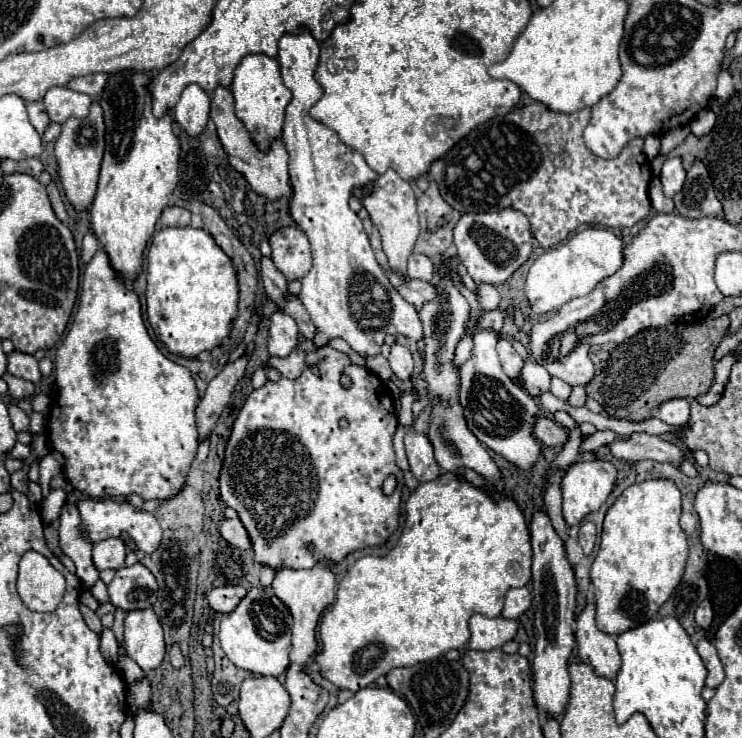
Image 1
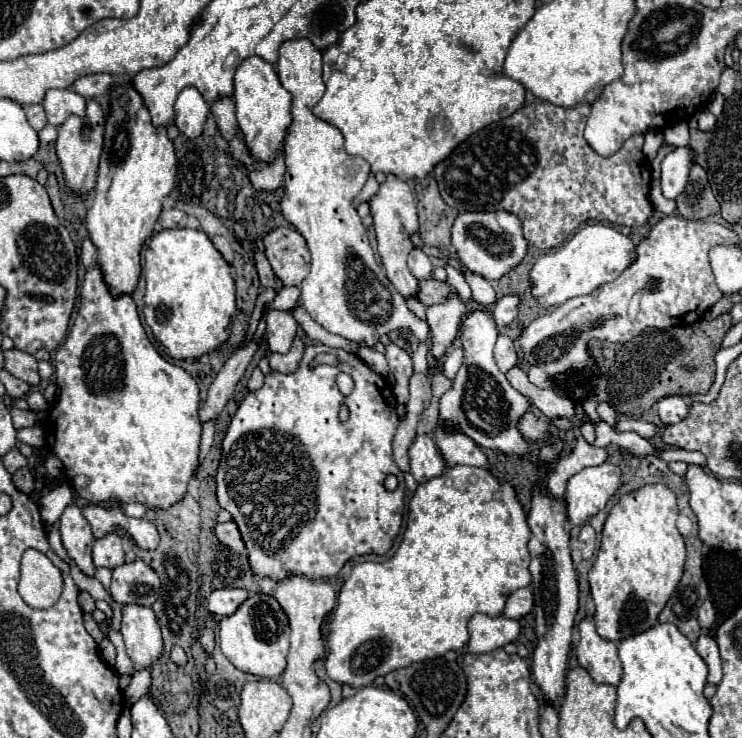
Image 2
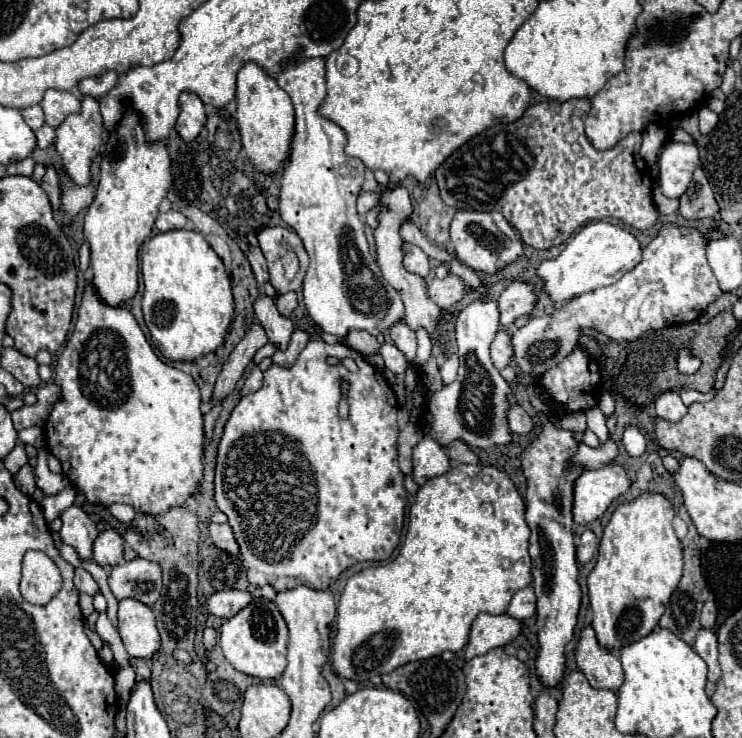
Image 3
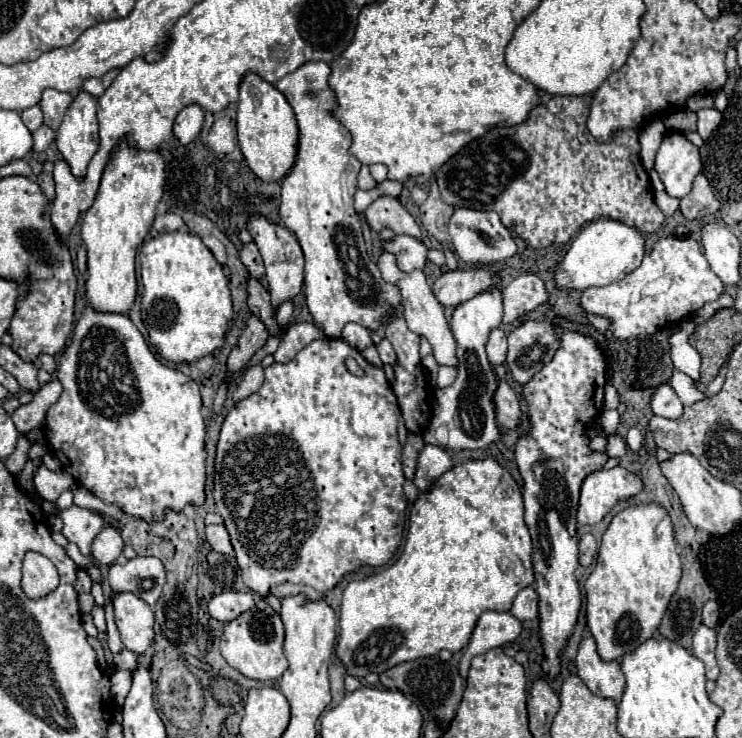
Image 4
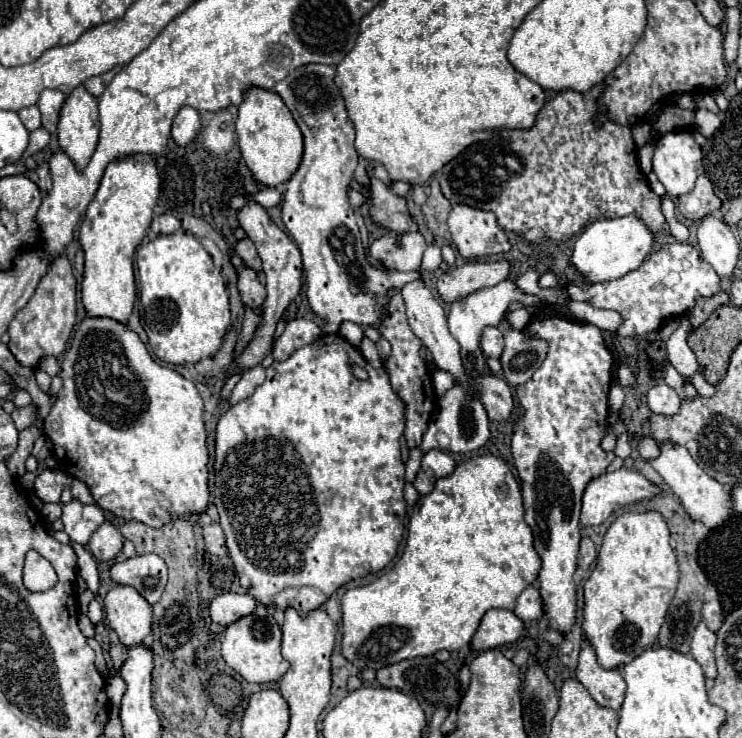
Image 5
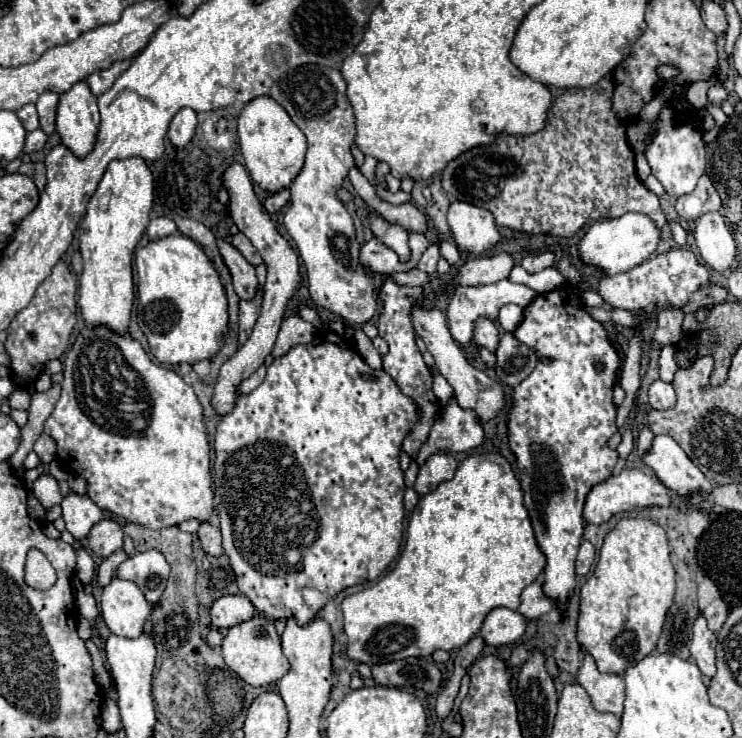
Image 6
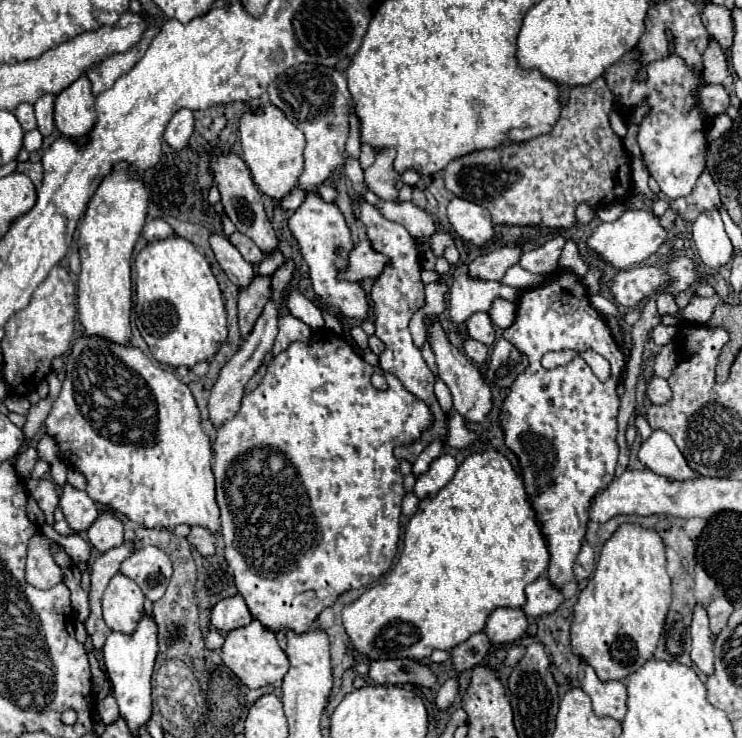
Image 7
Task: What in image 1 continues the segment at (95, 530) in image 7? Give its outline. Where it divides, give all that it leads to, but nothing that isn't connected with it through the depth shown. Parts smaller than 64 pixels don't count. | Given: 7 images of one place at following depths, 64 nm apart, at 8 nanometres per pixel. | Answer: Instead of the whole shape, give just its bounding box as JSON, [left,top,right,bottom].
[94,538,126,570]

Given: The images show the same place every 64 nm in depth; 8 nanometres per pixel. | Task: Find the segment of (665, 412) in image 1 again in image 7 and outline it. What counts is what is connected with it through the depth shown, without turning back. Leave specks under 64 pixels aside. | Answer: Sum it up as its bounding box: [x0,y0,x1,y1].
[646,376,672,404]

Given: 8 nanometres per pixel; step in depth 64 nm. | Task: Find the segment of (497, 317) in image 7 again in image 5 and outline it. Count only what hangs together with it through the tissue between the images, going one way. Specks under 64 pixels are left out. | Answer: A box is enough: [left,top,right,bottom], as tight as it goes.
[506,308,530,328]

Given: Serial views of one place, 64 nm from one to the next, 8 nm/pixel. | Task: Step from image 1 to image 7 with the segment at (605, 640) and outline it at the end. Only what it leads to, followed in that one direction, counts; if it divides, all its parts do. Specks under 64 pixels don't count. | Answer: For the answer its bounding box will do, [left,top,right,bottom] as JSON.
[582,666,626,720]

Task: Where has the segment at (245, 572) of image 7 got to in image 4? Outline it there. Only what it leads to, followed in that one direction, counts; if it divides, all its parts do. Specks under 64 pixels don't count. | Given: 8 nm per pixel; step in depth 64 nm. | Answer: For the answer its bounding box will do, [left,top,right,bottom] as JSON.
[214,338,406,598]

